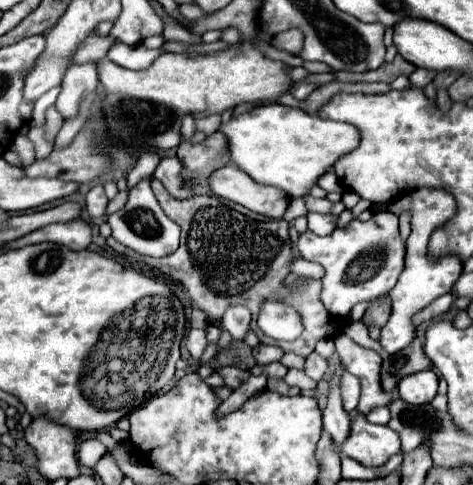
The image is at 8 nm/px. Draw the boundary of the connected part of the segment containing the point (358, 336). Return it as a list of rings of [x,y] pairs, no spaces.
[[[351,322],[351,324],[345,328],[345,334],[347,334],[353,342],[357,342],[357,344],[361,344],[361,346],[365,346],[365,348],[373,348],[375,352],[379,352],[379,354],[385,358],[385,352],[381,350],[379,342],[375,342],[373,338],[369,338],[367,326],[365,326],[363,322]]]

